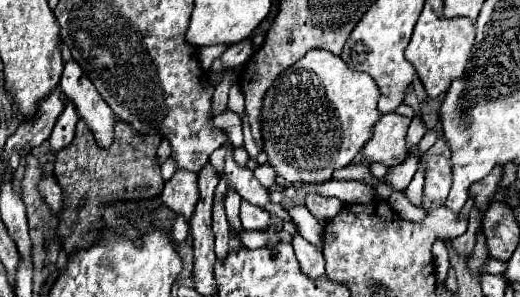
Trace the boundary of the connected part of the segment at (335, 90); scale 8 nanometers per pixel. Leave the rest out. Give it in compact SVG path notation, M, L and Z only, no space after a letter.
M309 50L265 94L261 128L269 164L287 184L329 180L333 170L349 166L371 138L371 128L379 120L377 102L379 88L369 74L351 70L327 50Z

